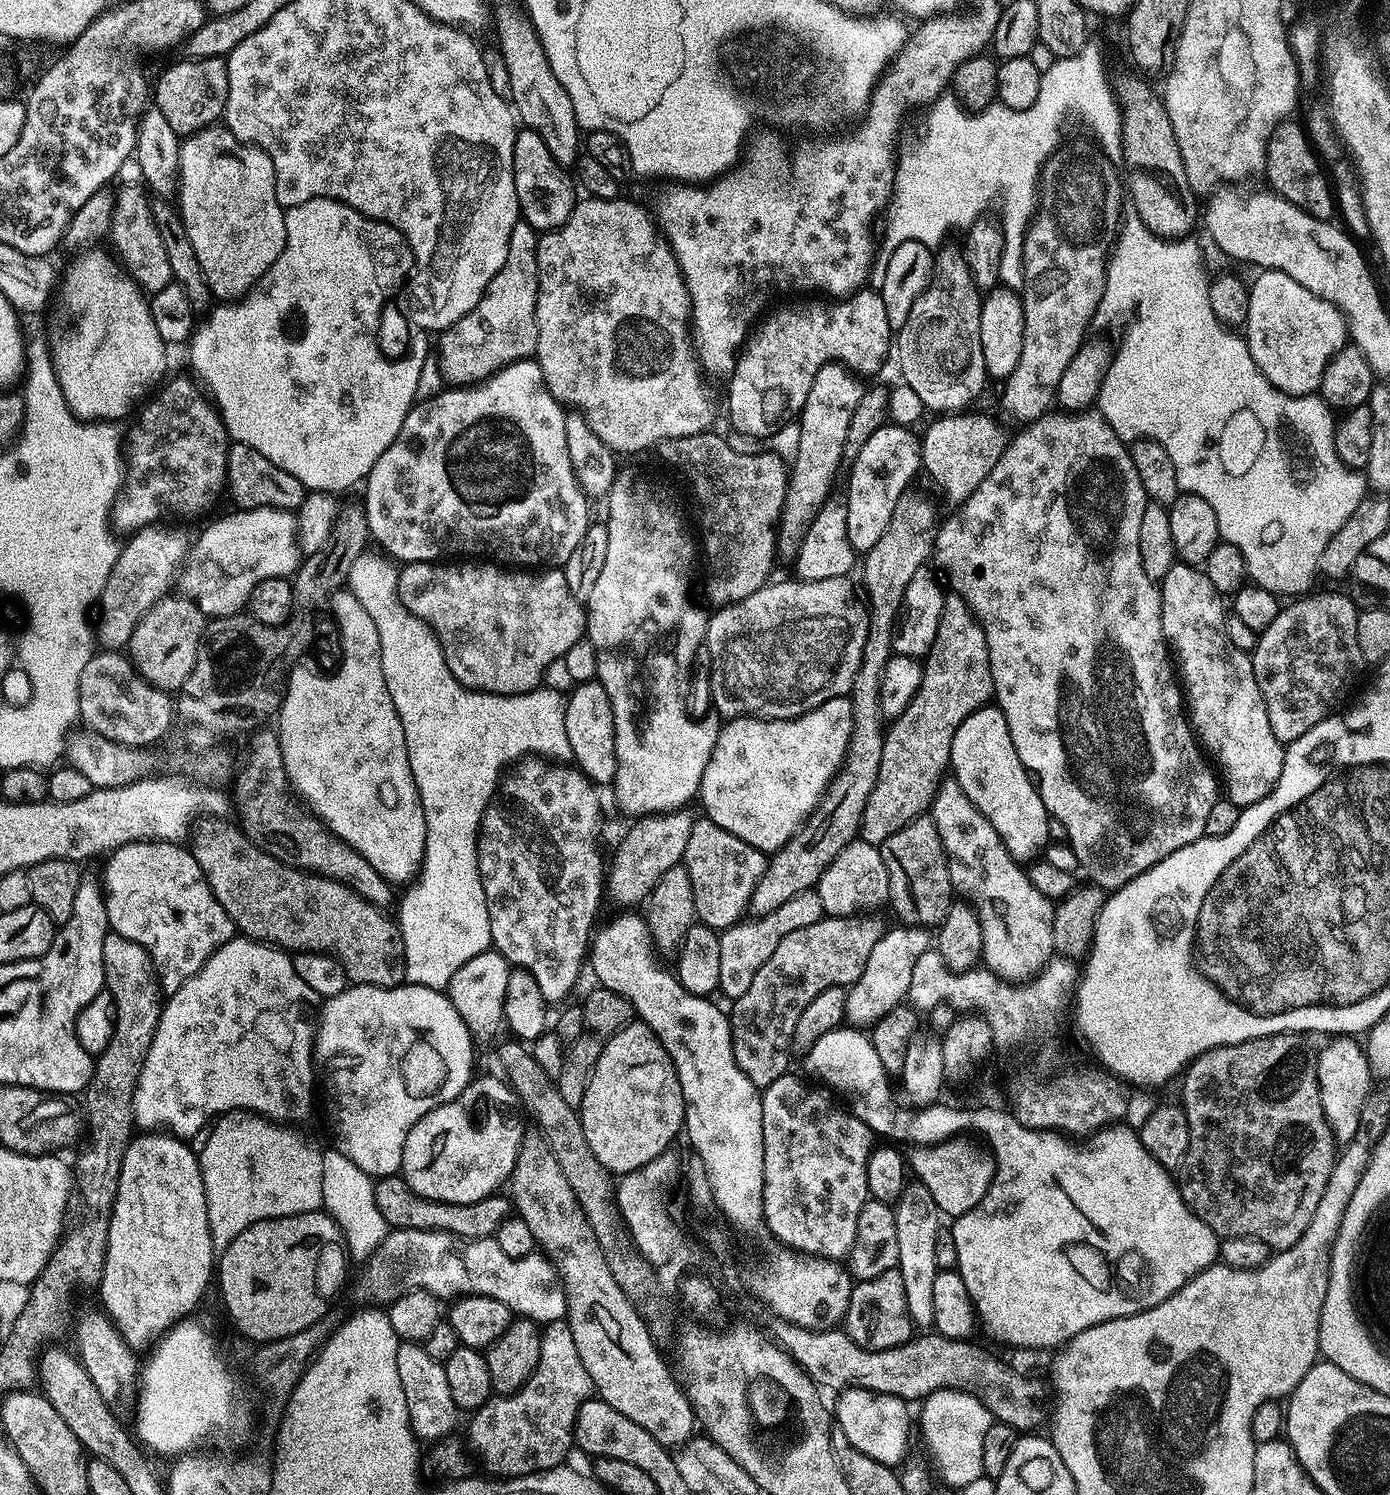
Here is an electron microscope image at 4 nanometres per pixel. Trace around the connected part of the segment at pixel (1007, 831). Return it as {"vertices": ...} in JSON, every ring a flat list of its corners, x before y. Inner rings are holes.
{"vertices":[[985,706,974,710,962,722,962,726,958,726,952,743,950,772,958,782,958,786,966,790,966,798,970,798,970,802,974,802,974,806,978,806,978,810,988,819,990,826,994,826,998,838,1002,838,1006,850,1017,862,1031,861,1043,853,1050,840,1048,837,1050,817,1040,797,1039,787,1018,758,1018,750,1014,750,1014,742,1010,742,1010,726,1006,726,1006,718,1000,708]]}

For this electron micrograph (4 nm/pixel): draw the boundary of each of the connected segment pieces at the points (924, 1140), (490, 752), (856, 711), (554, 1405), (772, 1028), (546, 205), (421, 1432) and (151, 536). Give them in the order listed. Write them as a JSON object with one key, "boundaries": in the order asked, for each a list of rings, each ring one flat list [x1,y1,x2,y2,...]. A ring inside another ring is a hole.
{"boundaries":[[[841,1026,839,1028,836,1028,835,1030,828,1032,828,1034,824,1034,823,1036,821,1036,821,1038,818,1038,814,1046,812,1046,810,1049,807,1049,803,1056,805,1056,804,1068,813,1077,813,1078,812,1077,810,1078,813,1081,820,1080,821,1082,820,1081,816,1081,816,1082,819,1082,821,1085,826,1084,830,1086,833,1089,833,1090,830,1089,833,1093,838,1092,846,1100,844,1102,848,1110,853,1114,855,1114,855,1117,858,1118,860,1121,865,1122,867,1128,873,1132,873,1135,876,1135,877,1137,882,1136,884,1138,888,1138,890,1140,887,1140,887,1141,890,1141,896,1144,903,1144,902,1142,906,1142,910,1144,909,1146,913,1146,916,1148,926,1147,926,1146,937,1146,942,1143,947,1143,948,1141,951,1141,955,1137,955,1134,956,1134,955,1129,945,1126,943,1115,937,1114,937,1116,922,1116,924,1112,921,1107,914,1106,910,1108,912,1110,908,1110,906,1108,896,1108,894,1106,892,1102,892,1090,890,1088,890,1080,891,1080,890,1074,885,1070,885,1067,882,1066,882,1060,881,1058,879,1058,878,1052,875,1050,872,1044,872,1039,865,1031,862,1031,861,1029,858,1029,852,1026]],[[366,550,362,554,358,554,358,558,354,558,354,566,350,566,350,574,346,581,347,591,354,594,354,598,358,598,358,602,362,602,362,608,366,610,366,614,370,614,370,618,374,621,374,626,378,629,378,642,380,643,380,653,382,654,382,678,386,678,386,690,390,690,390,698,394,698,394,710,398,710,398,718,402,722,402,734,406,734,406,754,410,760,410,770,412,771,412,777,416,783,416,789,420,795,420,805,424,811,424,817,426,818,426,846,424,847,424,861,420,863,420,871,415,877,414,882,409,883,407,887,403,889,404,897,400,900,400,916,398,915,398,923,400,925,400,933,402,934,402,942,404,943,404,979,409,984,421,984,427,988,434,988,437,990,447,989,448,983,458,974,458,970,462,970,464,966,472,958,478,958,478,954,489,951,492,948,492,935,490,934,490,910,486,906,486,890,482,886,480,881,480,824,484,821,484,811,488,808,489,804,493,803,494,797,497,795,498,789,502,783,502,777,505,775,504,767,507,764,515,765,517,762,523,761,525,758,546,758,542,756,549,756,549,761,552,762,568,762,572,760,572,751,570,750,570,738,566,738,566,710,564,705,566,703,563,695,559,696,554,689,548,688,549,686,541,686,536,689,535,692,524,692,520,696,496,696,492,692,477,692,474,688,467,688,460,684,458,678,454,676,448,665,447,658,444,656,444,647,440,645,440,639,433,632,432,628,426,622,422,622,422,618,418,618,410,612,402,602,402,598,398,594,398,578,400,573,397,565,393,563,387,555,381,554,379,551,372,552,373,550]],[[905,494,898,506,894,506,886,534,882,534,878,543,862,556,864,588,868,591,868,633,866,646,862,646,862,662,858,666,858,674,854,674,850,693,852,737,848,743,848,755,844,757,840,771,836,773,824,799,812,811,811,816,777,852,771,853,768,868,752,895,750,912,753,917,770,914,770,910,778,910,782,902,790,902,794,894,815,889,826,866,830,866,830,862,838,858,838,854,849,842,857,839,862,810,866,808,870,790,874,790,874,782,878,780,878,766,882,762,886,717,882,714,880,691,886,662,894,655,892,636,896,632,900,608,904,604,906,586,910,586,910,578,914,578,914,573,929,563,936,543,938,522,934,520,932,508,922,497,912,495]],[[565,1319,552,1320,541,1331,539,1362,534,1374,518,1391,493,1396,475,1409,468,1428,467,1447,478,1456,483,1468,494,1478,512,1479,556,1468,569,1459,567,1456,574,1446,572,1432,577,1411,582,1402,591,1399,594,1391,593,1380,575,1349,574,1336,568,1322]],[[880,914,825,915,823,920,814,922,814,926,790,930,790,934,778,942,762,970,754,974,754,982,750,982,746,994,731,1001,734,1058,756,1088,768,1088,770,1082,789,1071,792,1035,798,1026,798,1018,802,1018,802,1010,806,1010,822,990,850,986,862,978,862,970,866,970,874,945,886,931,883,918,876,915]],[[521,127,517,131,514,142,514,190,518,194,521,217,534,226,537,233,551,232,553,228,562,226,566,218,570,218,572,207,578,203,578,195,573,177,571,180,568,175,561,164,554,162,554,154,550,154,546,142,542,142,534,130]],[[403,1341,395,1354,398,1365,398,1378,401,1379,402,1392,406,1397,408,1424,413,1435,428,1444,447,1439,458,1420,460,1410,450,1397,450,1386,443,1363,430,1358,423,1345,415,1341]],[[164,522,135,529,129,536,132,537,128,541,123,541,118,562,114,562,114,570,98,601,98,644,104,650,120,650,127,646,134,634,134,626,142,622,146,610,150,610,150,606,154,606,163,596,169,595,171,588,168,587,177,583,190,553,190,538,188,540,187,534,180,528,167,528]]]}

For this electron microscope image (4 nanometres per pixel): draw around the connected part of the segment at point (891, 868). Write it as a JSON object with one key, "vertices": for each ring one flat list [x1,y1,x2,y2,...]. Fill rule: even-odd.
{"vertices":[[931,815,914,818,902,830,890,834,879,845,886,862,888,875,888,900,892,908,908,926,939,926,946,918,954,902,954,889,950,882,948,855,944,853,938,826,934,826]]}

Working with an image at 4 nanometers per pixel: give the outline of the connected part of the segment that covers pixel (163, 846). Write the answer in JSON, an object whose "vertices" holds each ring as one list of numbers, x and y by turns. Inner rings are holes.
{"vertices":[[139,840,107,857,102,891,111,931,138,942,152,959,161,993,180,989,234,935,232,920,202,879,191,851,176,842]]}

